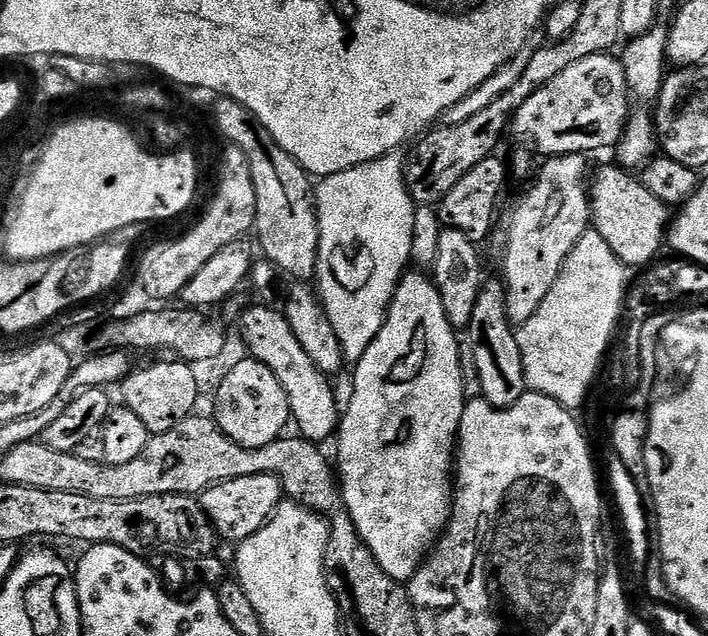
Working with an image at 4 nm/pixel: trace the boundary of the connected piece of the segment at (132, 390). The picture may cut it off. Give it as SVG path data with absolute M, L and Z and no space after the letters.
M164 358L161 364L148 364L145 368L129 371L128 375L120 381L118 391L122 399L123 407L134 410L138 419L146 425L146 430L153 436L166 434L166 430L174 430L178 422L182 422L187 416L197 411L196 399L200 396L200 384L196 381L197 369L187 362L181 362L176 358Z

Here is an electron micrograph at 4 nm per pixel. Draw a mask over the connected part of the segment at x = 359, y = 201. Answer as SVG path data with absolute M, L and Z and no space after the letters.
M399 151L387 152L377 160L362 162L350 170L323 177L314 188L316 217L320 227L314 284L318 289L320 302L330 318L330 326L334 326L334 334L338 334L344 359L352 366L362 358L362 354L366 354L366 350L370 350L370 342L378 338L378 330L382 330L386 322L388 307L392 305L396 287L400 285L412 260L414 214L418 205L408 193L404 181L405 157L400 155Z

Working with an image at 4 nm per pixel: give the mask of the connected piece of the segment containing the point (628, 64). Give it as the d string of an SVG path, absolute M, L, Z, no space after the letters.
M660 22L655 23L646 34L633 36L623 45L624 81L628 83L628 95L634 101L634 107L629 111L628 120L624 123L624 133L616 144L614 155L616 155L615 163L625 170L639 170L657 155L658 137L652 107L660 97L660 90L664 85L668 61L667 45L668 30Z

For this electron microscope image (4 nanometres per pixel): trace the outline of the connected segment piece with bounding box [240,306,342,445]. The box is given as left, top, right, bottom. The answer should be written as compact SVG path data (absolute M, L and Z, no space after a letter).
M260 306L264 308L248 308L244 312L244 317L240 320L240 332L244 335L244 340L248 343L251 359L262 362L262 366L266 366L274 374L274 378L278 378L278 382L282 382L282 390L286 390L286 402L290 402L290 410L292 411L291 423L296 424L295 431L311 444L323 445L324 440L328 440L337 435L340 427L340 417L342 415L341 405L336 405L336 392L332 389L329 373L318 370L318 366L314 366L314 361L306 355L306 350L302 350L298 338L294 338L294 330L290 330L290 322L286 322L286 318L279 310L271 306Z

